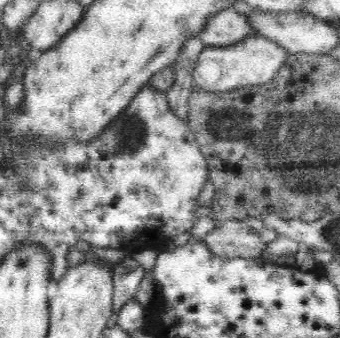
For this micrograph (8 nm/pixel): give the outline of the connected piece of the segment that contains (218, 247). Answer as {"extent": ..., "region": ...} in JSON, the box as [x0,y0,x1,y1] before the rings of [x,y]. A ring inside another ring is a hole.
{"extent":[201,219,268,259],"region":[[[233,219],[215,227],[201,241],[223,259],[258,258],[268,246],[247,222]]]}

